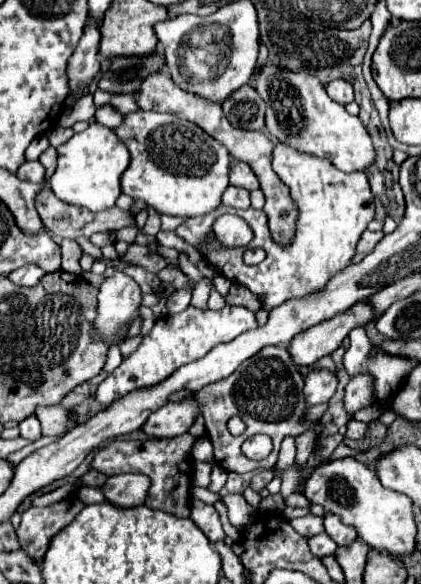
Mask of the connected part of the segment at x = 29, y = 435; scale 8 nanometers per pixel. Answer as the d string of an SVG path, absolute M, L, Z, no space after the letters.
M32 415L32 417L26 417L22 423L20 423L20 435L24 439L30 439L30 441L38 441L42 437L40 433L40 425L38 425L38 419Z

